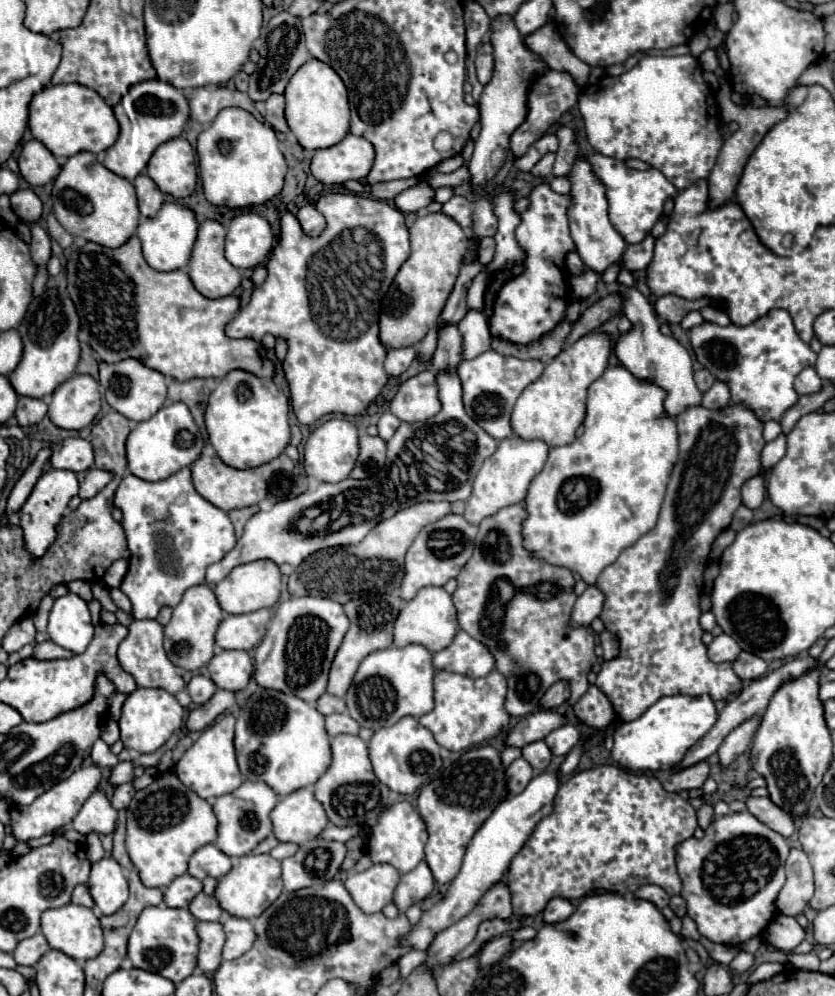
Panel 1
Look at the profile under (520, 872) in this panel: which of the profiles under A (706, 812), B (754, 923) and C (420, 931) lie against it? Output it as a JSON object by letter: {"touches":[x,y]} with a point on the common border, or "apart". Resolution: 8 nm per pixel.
{"A":{"touches":[696,818]},"B":{"touches":[676,863]},"C":{"touches":[533,830]}}

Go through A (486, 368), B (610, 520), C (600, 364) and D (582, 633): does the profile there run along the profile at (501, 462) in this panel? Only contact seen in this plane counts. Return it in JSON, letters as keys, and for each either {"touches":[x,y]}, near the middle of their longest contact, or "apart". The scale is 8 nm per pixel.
{"A":{"touches":[506,438]},"B":{"touches":[537,474]},"C":{"touches":[533,438]},"D":{"touches":[498,510]}}

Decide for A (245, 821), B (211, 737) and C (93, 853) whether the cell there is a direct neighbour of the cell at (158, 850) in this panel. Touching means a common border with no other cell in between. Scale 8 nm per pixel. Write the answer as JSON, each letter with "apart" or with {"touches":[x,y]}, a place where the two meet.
{"A":{"touches":[217,821]},"B":{"touches":[189,788]},"C":"apart"}

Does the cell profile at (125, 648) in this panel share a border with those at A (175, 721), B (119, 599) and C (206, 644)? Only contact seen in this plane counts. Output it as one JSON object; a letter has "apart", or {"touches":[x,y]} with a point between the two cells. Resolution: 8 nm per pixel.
{"A":{"touches":[160,688]},"B":{"touches":[125,611]},"C":{"touches":[167,654]}}

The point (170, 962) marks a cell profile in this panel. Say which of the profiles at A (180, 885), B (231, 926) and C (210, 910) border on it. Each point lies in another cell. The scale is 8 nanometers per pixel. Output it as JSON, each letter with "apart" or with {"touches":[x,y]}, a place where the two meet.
{"A":{"touches":[175,907]},"B":"apart","C":{"touches":[193,914]}}

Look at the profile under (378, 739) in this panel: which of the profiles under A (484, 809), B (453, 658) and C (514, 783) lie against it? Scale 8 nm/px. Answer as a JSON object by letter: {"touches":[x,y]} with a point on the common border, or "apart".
{"A":{"touches":[429,782]},"B":"apart","C":"apart"}

